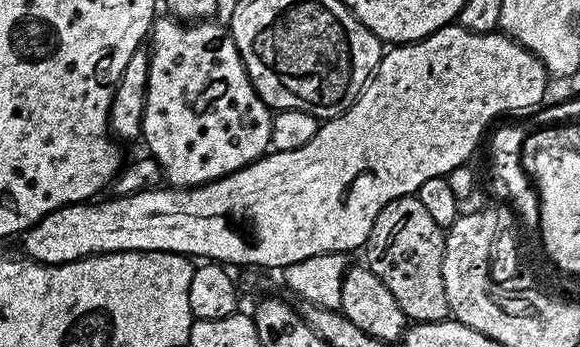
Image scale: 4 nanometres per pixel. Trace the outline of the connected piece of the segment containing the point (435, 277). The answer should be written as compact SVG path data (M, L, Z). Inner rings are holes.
M403 195L389 201L373 221L373 229L365 244L365 265L393 293L397 305L411 323L432 323L451 315L445 297L443 276L444 228L433 221L415 195Z

